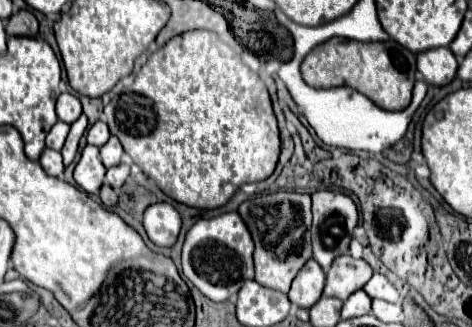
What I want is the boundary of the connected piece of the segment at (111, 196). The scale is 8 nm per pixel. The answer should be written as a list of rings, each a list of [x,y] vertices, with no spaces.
[[[102,185],[102,189],[100,189],[100,199],[102,199],[102,203],[104,203],[106,207],[118,205],[118,195],[116,195],[116,191],[114,191],[110,185]]]

